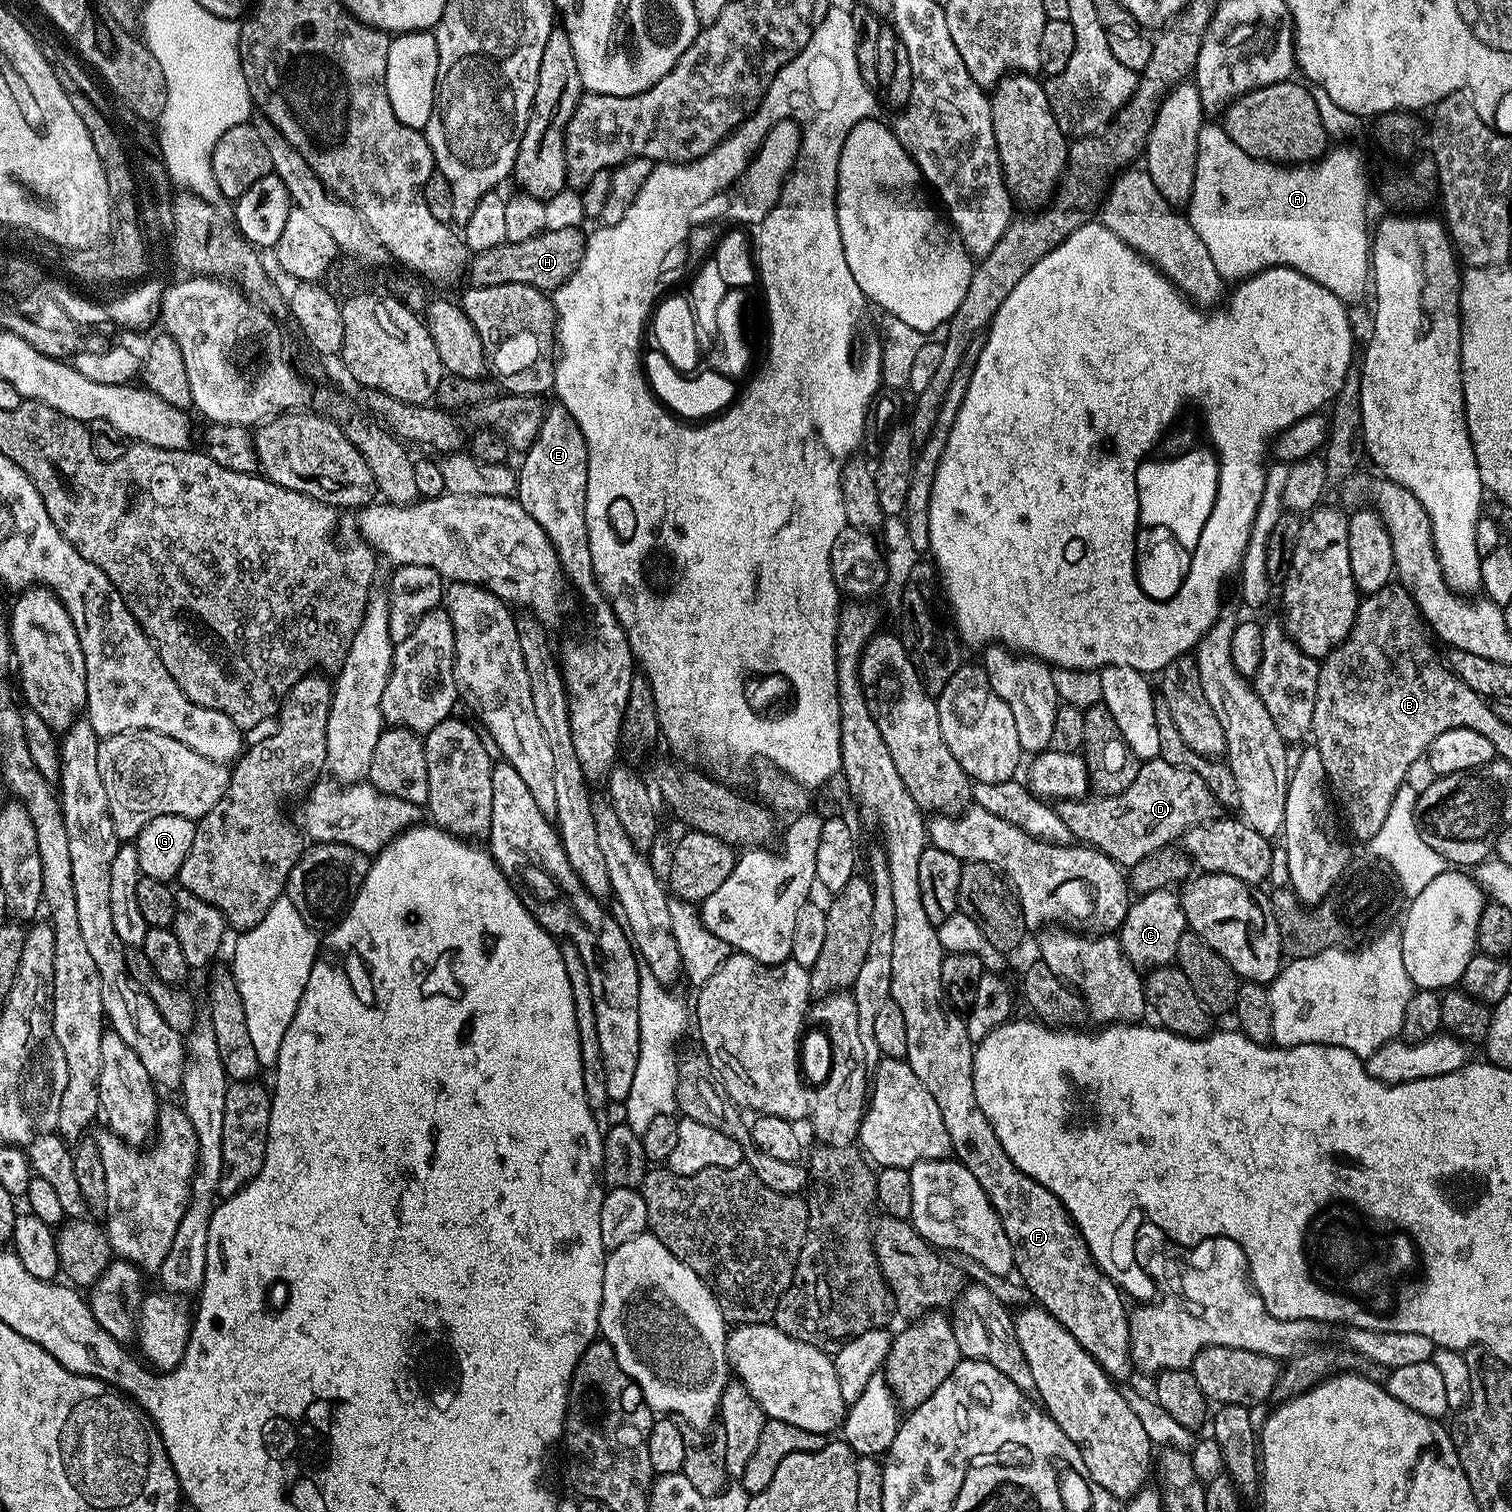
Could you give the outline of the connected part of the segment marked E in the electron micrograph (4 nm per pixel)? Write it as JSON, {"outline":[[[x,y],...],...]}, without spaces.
{"outline":[[[556,402],[553,405],[553,408],[547,409],[546,415],[540,422],[540,429],[537,430],[537,438],[532,448],[523,453],[524,461],[521,462],[520,468],[518,467],[518,499],[526,514],[530,514],[530,518],[534,518],[538,526],[542,526],[546,538],[554,546],[560,569],[564,572],[565,581],[570,582],[571,591],[575,595],[577,592],[581,602],[588,607],[588,624],[592,627],[592,640],[576,640],[573,644],[562,645],[558,648],[558,663],[560,676],[564,679],[564,689],[568,695],[568,717],[574,742],[574,754],[578,754],[578,762],[589,781],[603,781],[618,760],[616,752],[618,756],[620,728],[630,698],[630,682],[634,675],[634,657],[624,628],[614,614],[612,603],[604,597],[604,591],[596,581],[594,562],[590,558],[588,527],[584,517],[586,478],[588,477],[586,442],[582,438],[582,430],[578,422],[567,412],[563,404]]]}

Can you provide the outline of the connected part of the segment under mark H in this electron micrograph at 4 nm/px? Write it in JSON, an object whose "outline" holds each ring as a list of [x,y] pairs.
{"outline":[[[580,228],[553,232],[545,230],[534,238],[526,238],[526,242],[500,244],[494,250],[477,252],[468,261],[467,283],[474,288],[495,284],[525,284],[551,294],[576,273],[576,267],[584,256],[585,239],[585,233]]]}

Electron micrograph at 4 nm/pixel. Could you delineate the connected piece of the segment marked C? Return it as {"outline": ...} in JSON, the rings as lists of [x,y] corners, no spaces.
{"outline":[[[1175,891],[1151,892],[1136,896],[1128,905],[1126,918],[1118,929],[1118,939],[1124,956],[1140,970],[1161,968],[1176,959],[1178,938],[1188,928],[1188,919],[1180,905],[1180,897]]]}

